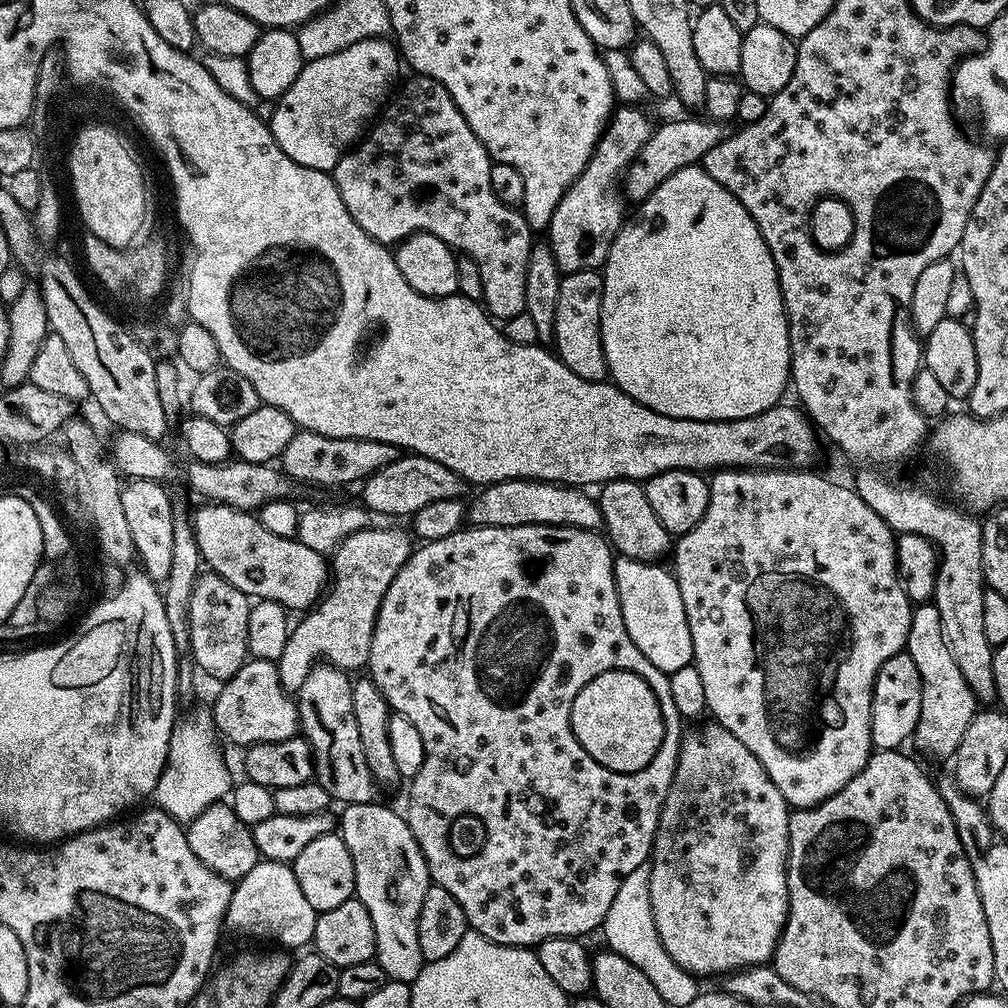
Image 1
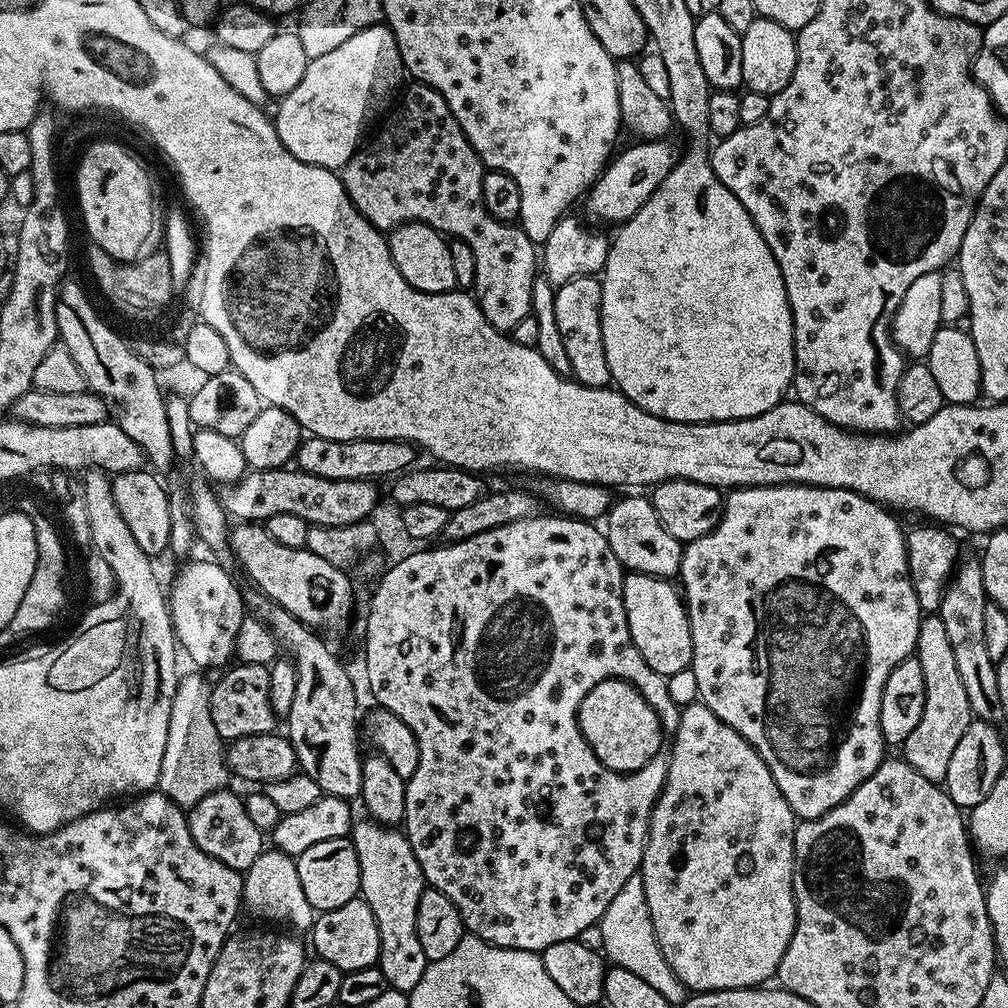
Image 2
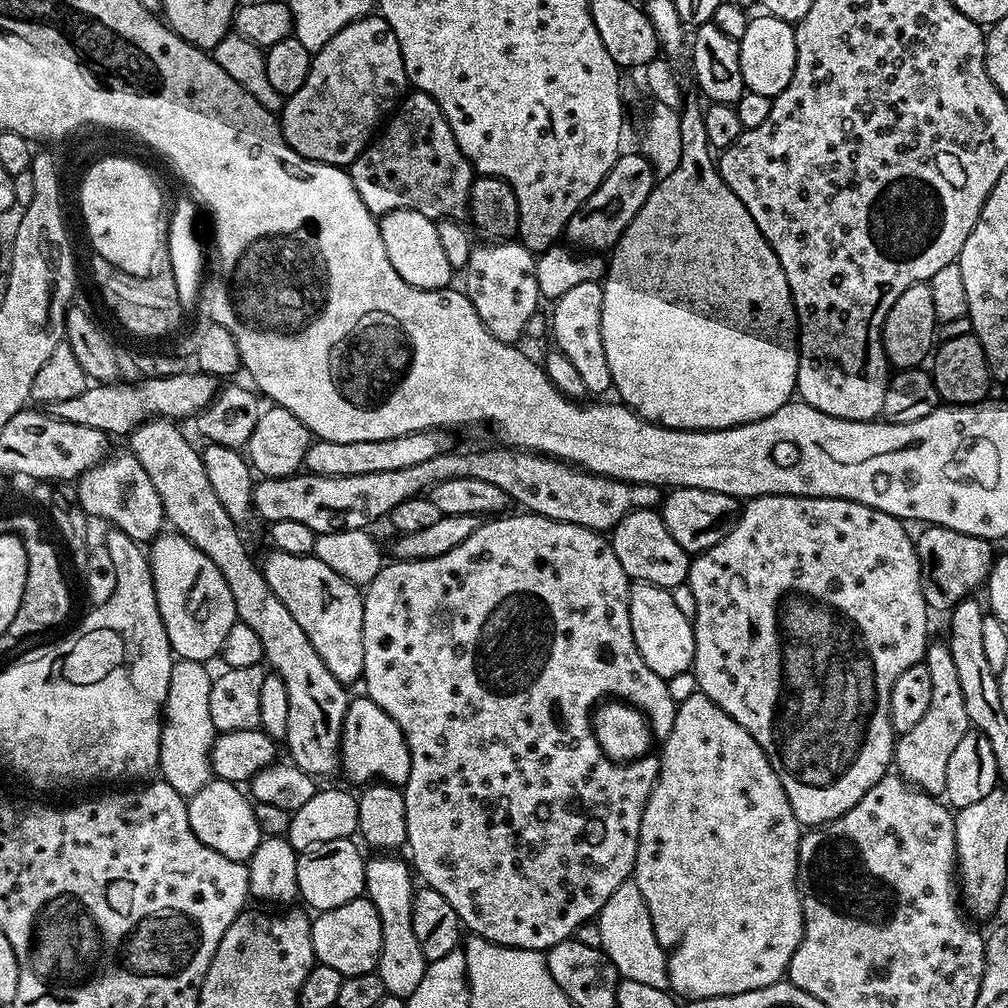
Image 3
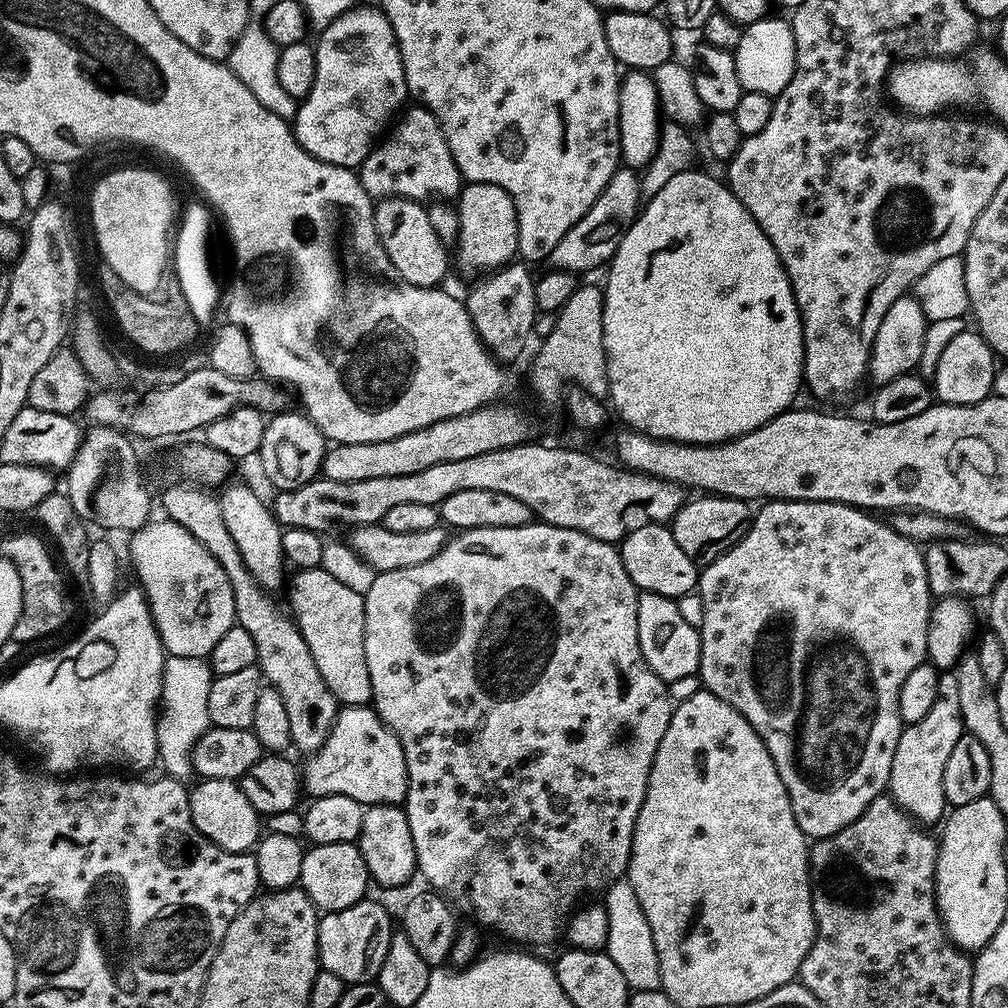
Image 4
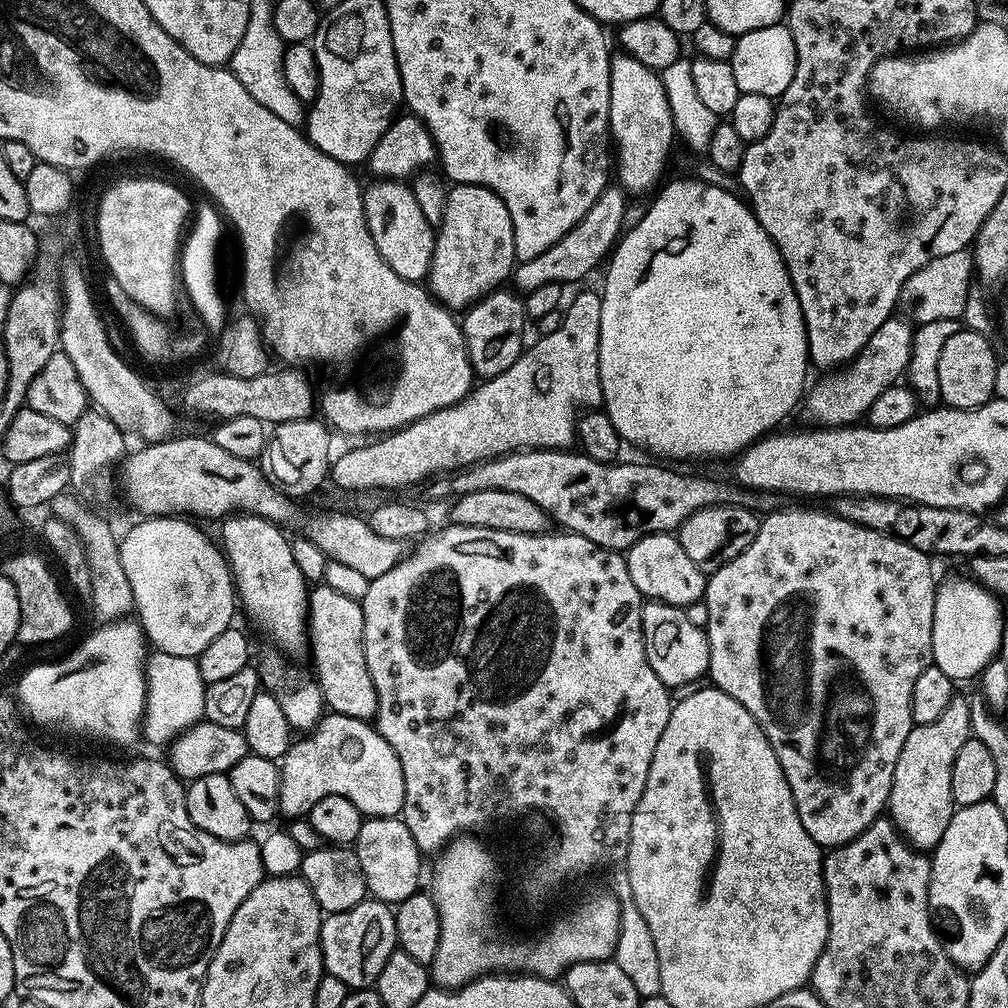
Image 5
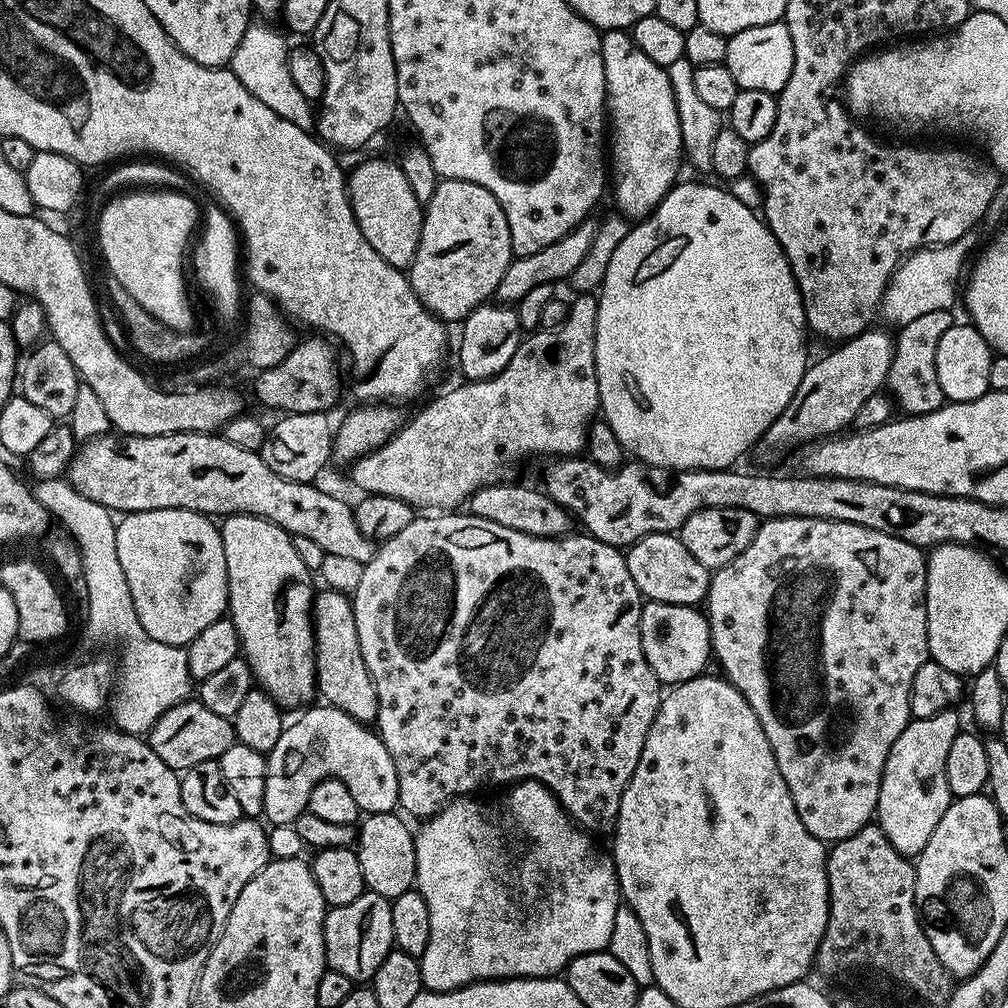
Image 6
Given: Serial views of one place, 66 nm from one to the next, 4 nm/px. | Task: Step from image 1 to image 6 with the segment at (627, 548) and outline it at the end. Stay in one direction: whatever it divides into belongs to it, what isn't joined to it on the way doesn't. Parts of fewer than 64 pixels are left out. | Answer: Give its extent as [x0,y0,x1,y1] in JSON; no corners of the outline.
[626,532,710,606]

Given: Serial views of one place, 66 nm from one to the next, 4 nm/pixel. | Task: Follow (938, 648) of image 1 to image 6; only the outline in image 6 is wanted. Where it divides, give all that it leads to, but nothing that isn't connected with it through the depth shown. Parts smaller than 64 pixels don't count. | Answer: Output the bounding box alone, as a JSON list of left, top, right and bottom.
[875,710,962,858]

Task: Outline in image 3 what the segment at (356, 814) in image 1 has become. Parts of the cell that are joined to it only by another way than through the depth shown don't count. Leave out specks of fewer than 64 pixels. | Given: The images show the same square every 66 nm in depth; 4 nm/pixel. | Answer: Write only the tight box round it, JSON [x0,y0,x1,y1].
[364,854,429,998]

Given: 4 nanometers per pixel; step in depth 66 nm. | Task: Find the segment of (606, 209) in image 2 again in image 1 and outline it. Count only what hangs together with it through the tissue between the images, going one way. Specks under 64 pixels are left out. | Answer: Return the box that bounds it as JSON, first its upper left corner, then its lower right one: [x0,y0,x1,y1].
[626,118,726,202]

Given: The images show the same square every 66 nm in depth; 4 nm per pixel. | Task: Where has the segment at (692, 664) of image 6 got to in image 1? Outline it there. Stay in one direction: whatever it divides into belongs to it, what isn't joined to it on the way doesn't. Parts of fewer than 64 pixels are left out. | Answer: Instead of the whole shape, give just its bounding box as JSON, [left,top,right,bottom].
[614,556,693,674]

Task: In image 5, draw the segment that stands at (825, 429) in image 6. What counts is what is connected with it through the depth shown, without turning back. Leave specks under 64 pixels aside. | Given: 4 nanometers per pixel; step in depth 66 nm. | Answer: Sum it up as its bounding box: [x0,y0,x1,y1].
[802,318,913,426]

